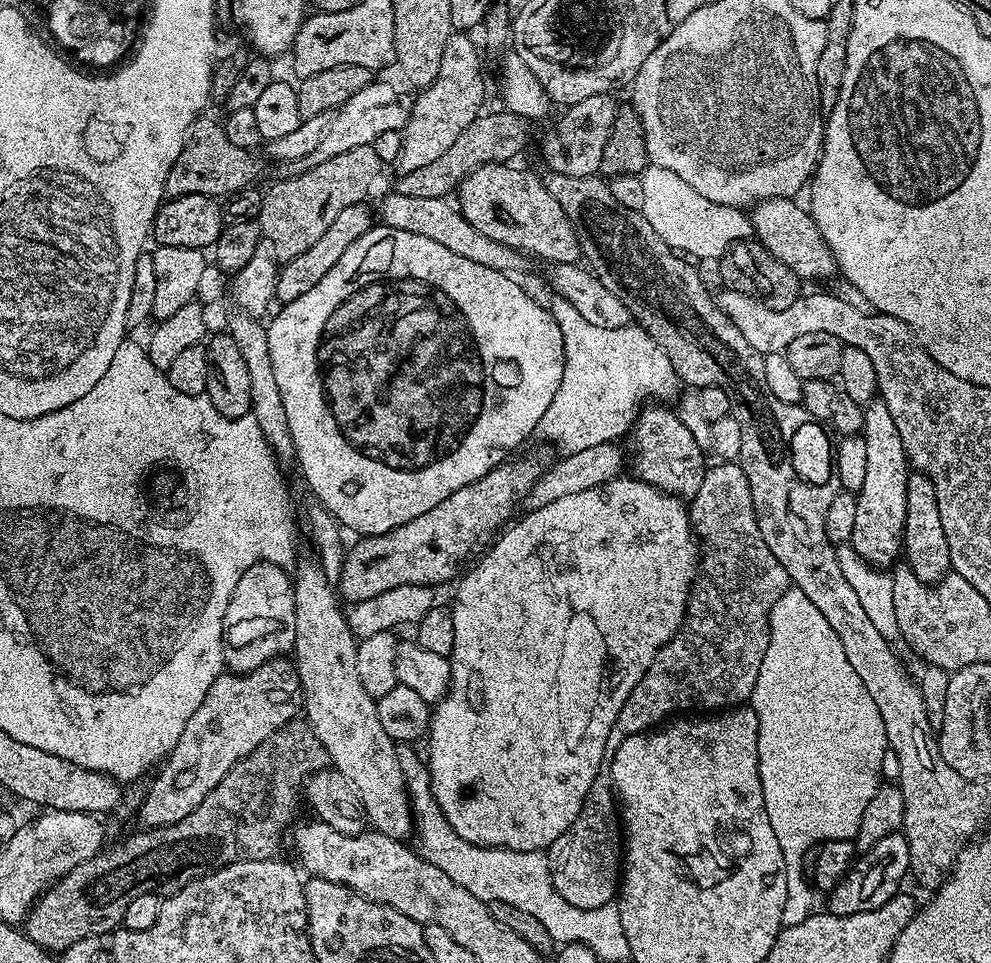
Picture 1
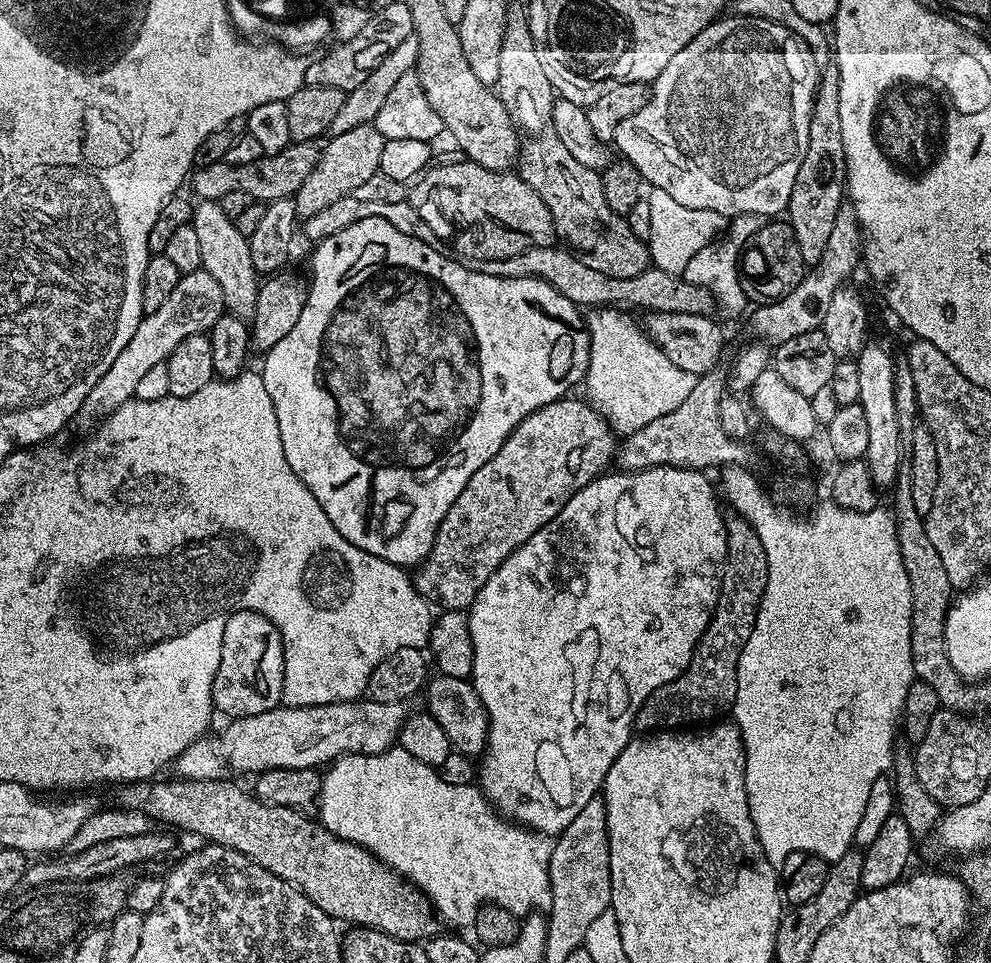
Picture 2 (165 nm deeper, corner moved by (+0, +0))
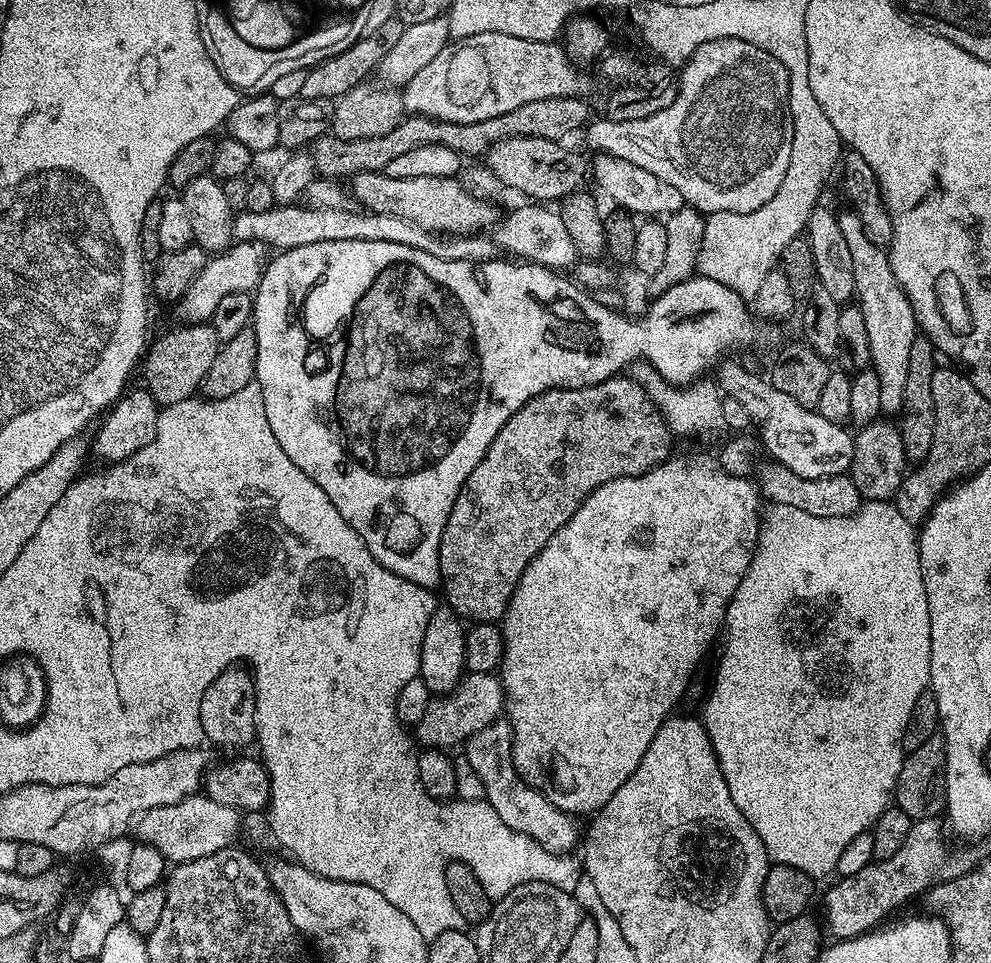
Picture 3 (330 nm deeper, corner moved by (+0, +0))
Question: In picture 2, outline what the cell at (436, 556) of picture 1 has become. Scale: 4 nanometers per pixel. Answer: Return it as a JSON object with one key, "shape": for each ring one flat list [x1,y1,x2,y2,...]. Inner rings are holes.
{"shape":[[565,398,555,400,538,410,534,410,518,427,502,442,498,454,486,462,466,482,466,490,454,498,454,504,447,511,437,528,434,546,421,568,415,573,416,589,431,603,438,602,445,611,465,611,472,607,474,598,482,586,502,566,502,562,511,552,518,550,546,522,550,522,570,502,570,498,582,486,605,471,608,463,613,463,618,452,618,436,612,431,604,415,587,399,572,400]]}

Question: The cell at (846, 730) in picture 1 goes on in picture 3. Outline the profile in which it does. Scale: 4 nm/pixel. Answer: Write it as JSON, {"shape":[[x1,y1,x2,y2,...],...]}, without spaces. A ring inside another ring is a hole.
{"shape":[[870,500,861,503,860,509,853,516,843,516,842,518,814,518,814,514,805,514,803,510,798,510,794,506,772,506,769,509,762,520,760,537,756,543,756,553,750,562,750,570,746,570,746,578,742,578,738,590,734,590,734,598,728,603,728,613,724,616,722,632,724,649,721,650,720,661,716,664,716,677,712,680,712,689,709,690,708,697,704,700,702,723,712,743,714,754,720,763,724,781,730,790,730,798,734,798,734,806,738,806,742,818,746,818,746,822,750,822,750,826,756,831,758,838,762,838,762,846,766,846,769,861,794,866,813,878,828,875,831,877,838,866,838,858,842,858,842,850,846,850,846,846,850,846,850,842,854,842,854,838,858,838,858,834,871,830,878,822,880,815,893,803,898,774,902,770,906,755,904,750,906,722,910,718,910,710,914,710,914,702,918,702,918,698,925,695,930,688,928,682,930,658,932,657,930,654,930,606,926,598,926,586,922,582,920,541,914,531,913,524,906,522,906,518,902,518,902,514,898,514,895,503,887,500]]}

